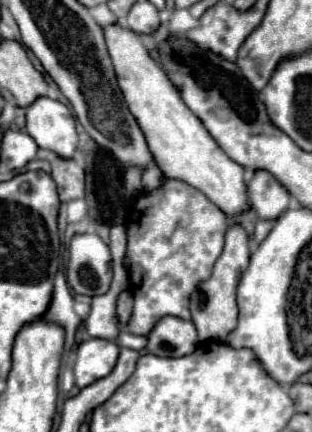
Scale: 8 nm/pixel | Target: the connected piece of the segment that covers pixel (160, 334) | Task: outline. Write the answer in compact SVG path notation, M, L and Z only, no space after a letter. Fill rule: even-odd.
M176 316L160 318L146 338L146 352L154 356L186 356L198 346L194 324Z

